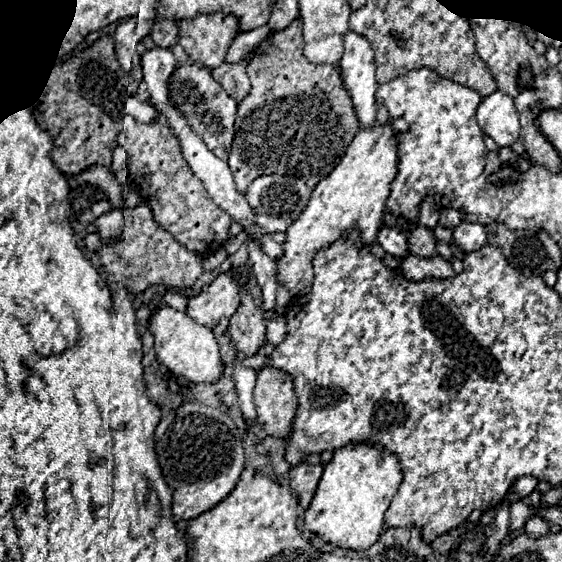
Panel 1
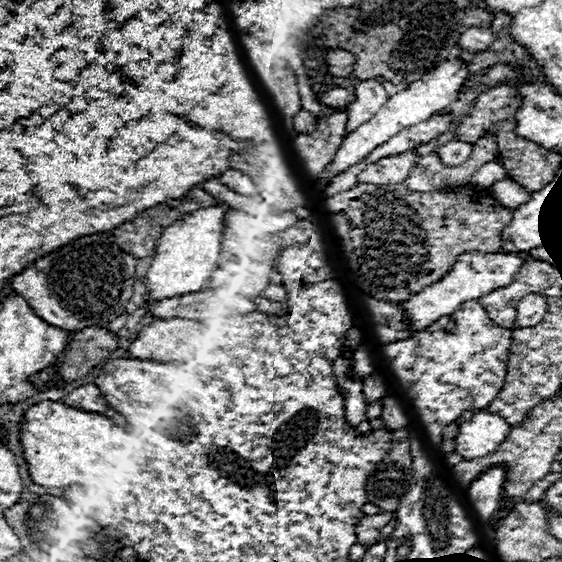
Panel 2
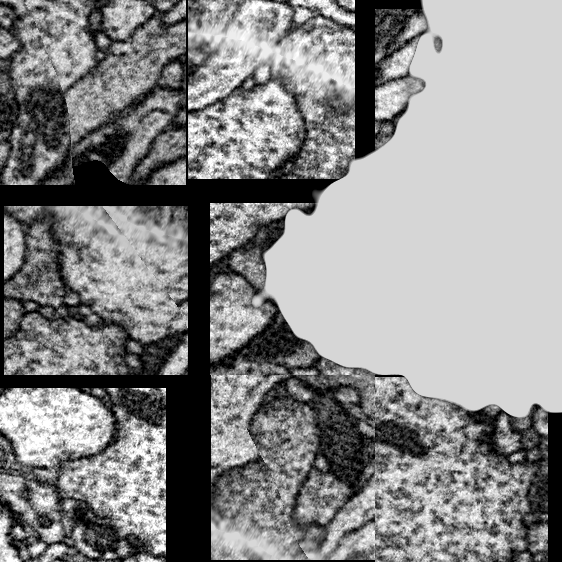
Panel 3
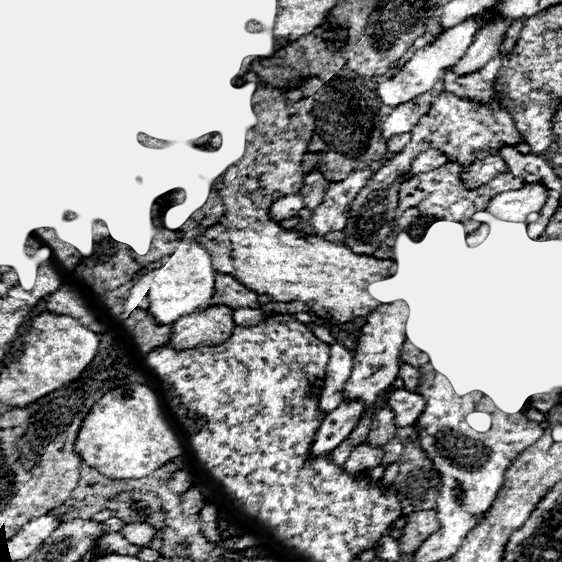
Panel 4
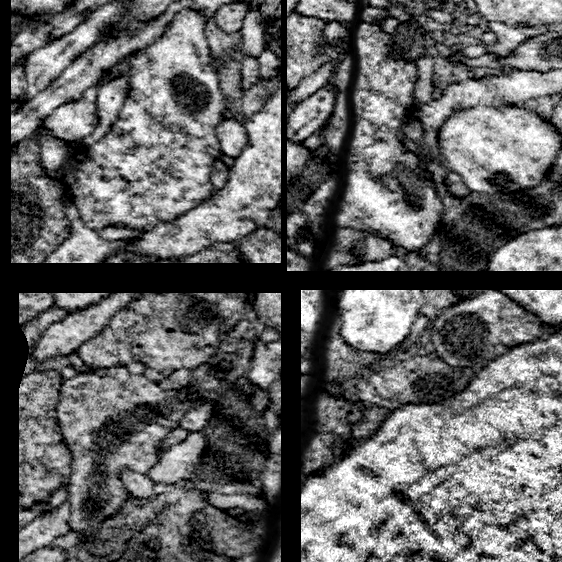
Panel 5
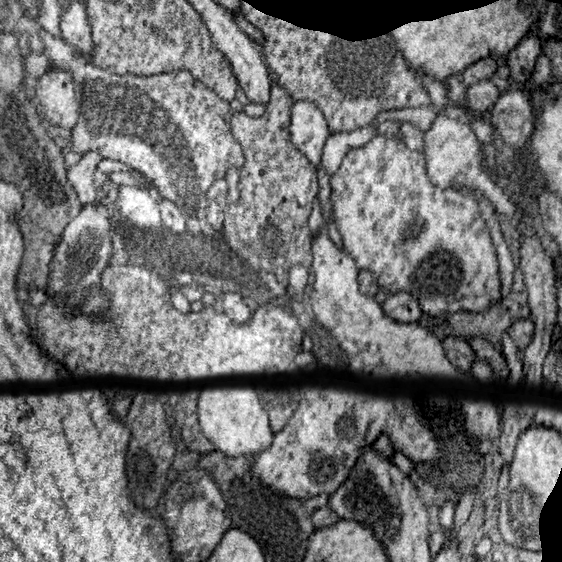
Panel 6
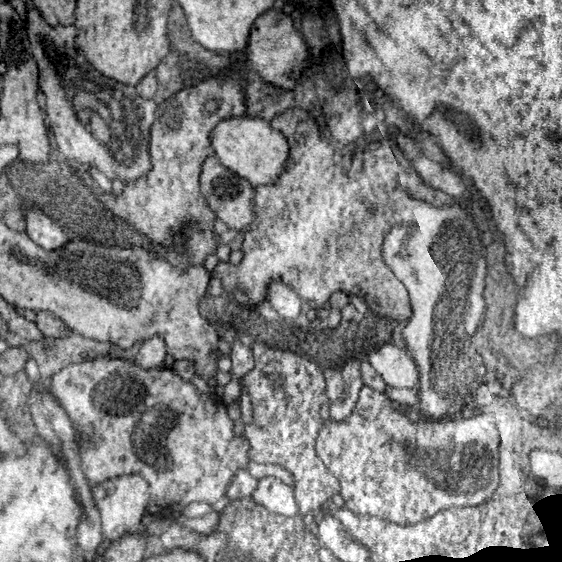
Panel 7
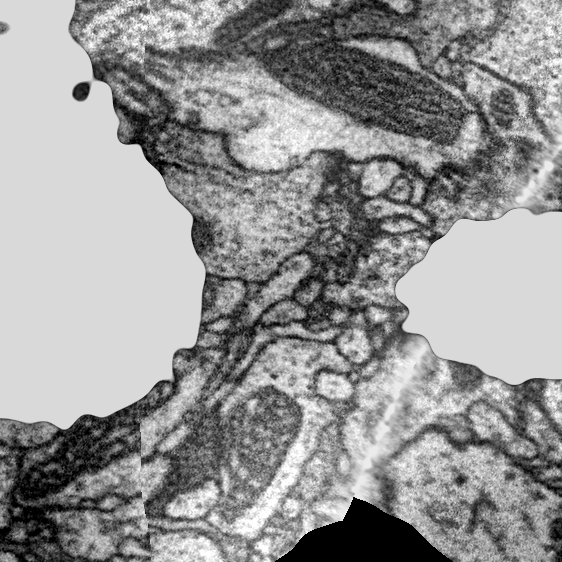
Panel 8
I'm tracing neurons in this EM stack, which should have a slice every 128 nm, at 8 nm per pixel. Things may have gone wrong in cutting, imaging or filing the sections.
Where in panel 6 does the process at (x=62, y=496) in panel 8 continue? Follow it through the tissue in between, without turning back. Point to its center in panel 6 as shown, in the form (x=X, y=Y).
(x=376, y=491)

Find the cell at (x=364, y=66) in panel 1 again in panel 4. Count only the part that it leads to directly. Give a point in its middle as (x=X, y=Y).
(x=376, y=363)

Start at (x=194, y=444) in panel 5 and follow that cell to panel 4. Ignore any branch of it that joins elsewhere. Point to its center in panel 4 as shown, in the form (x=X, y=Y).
(x=418, y=76)

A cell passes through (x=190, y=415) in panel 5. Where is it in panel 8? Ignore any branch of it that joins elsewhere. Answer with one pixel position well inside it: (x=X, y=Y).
(x=400, y=193)

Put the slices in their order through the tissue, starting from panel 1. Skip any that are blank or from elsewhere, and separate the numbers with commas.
1, 2, 3, 4, 5, 6, 7, 8

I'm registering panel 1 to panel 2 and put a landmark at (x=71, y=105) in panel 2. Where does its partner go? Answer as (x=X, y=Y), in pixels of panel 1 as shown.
(x=18, y=449)

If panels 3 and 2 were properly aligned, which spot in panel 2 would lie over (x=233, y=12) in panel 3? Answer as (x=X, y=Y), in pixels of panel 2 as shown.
(x=449, y=255)

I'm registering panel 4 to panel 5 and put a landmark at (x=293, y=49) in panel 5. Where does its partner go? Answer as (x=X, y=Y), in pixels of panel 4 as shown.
(x=331, y=521)

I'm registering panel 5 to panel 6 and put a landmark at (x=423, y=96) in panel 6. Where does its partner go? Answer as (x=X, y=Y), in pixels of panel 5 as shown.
(x=27, y=151)

